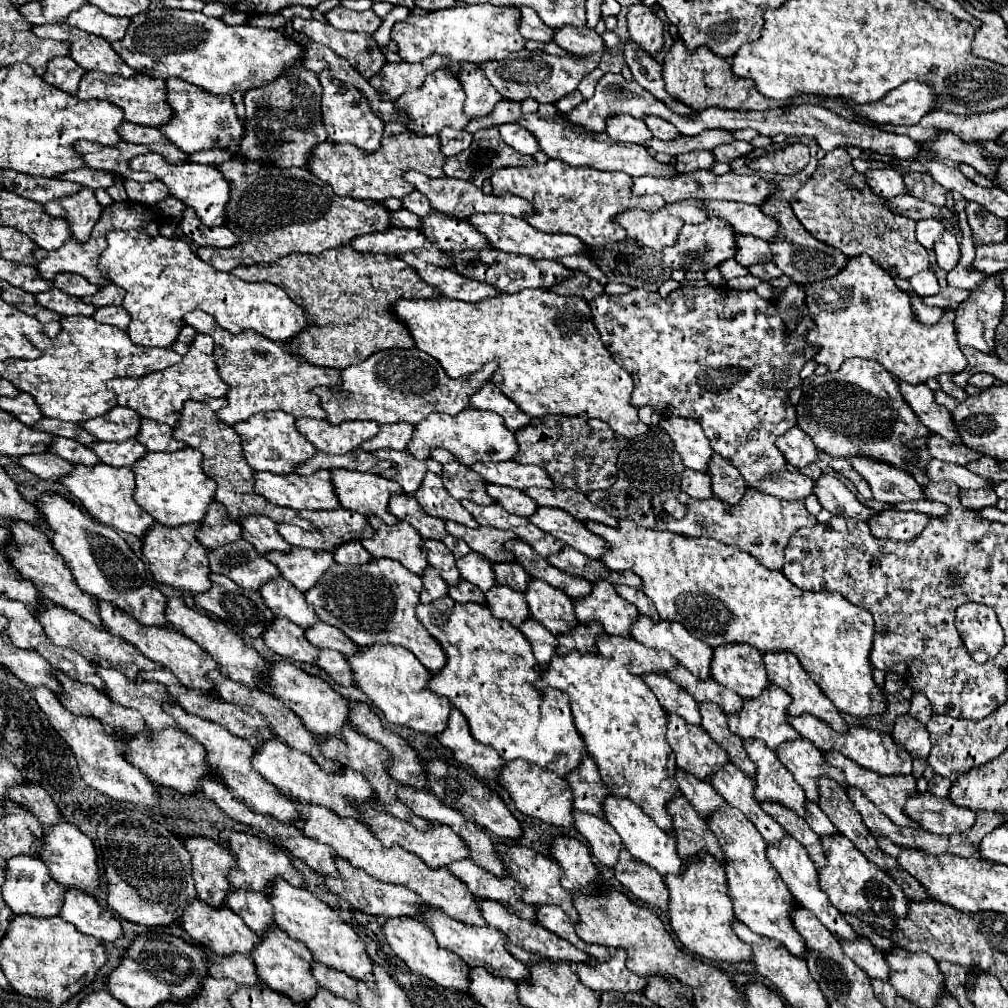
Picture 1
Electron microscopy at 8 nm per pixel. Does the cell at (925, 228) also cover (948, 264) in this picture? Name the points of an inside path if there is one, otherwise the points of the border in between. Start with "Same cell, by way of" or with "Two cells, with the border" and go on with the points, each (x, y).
Two cells, with the border (933, 248), (936, 238), (938, 238), (938, 236), (942, 232), (945, 232), (946, 230)

